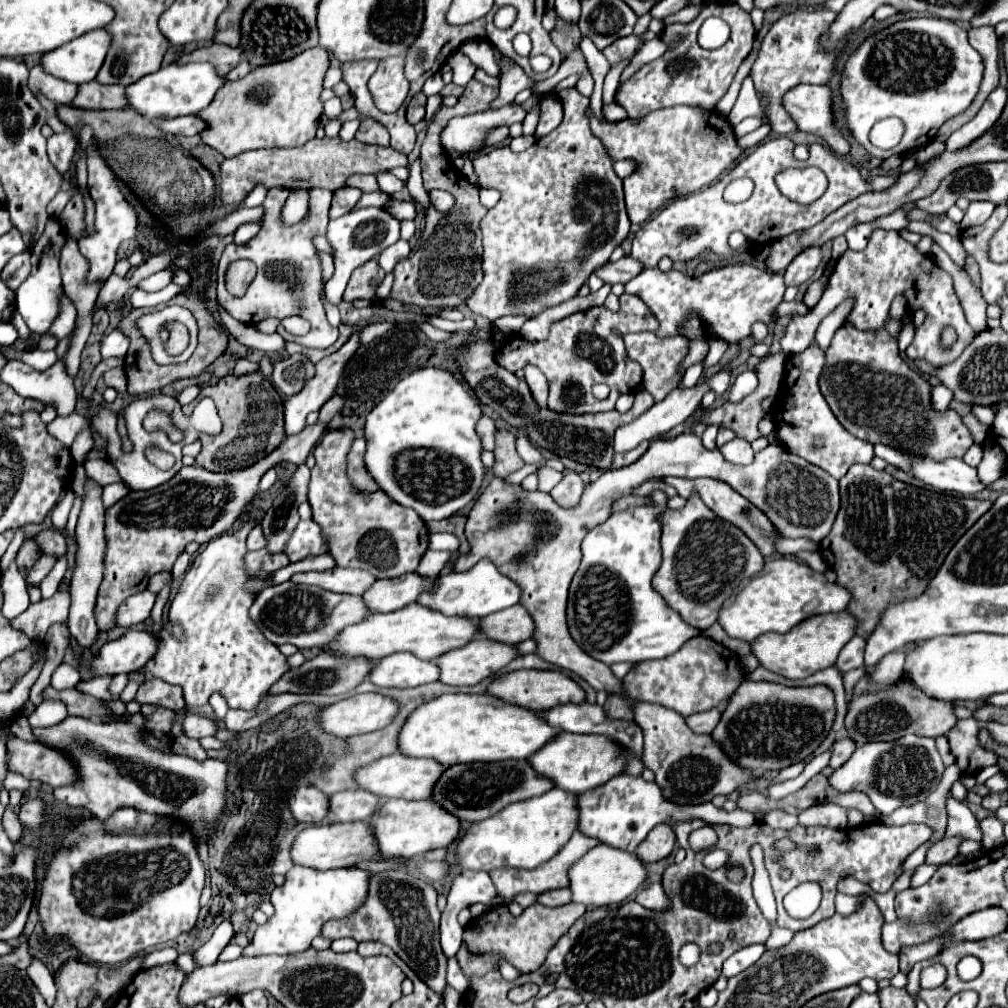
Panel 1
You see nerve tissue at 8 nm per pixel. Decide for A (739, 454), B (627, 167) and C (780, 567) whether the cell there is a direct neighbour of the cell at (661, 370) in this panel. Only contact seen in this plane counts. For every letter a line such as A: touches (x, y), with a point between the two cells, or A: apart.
A: apart
B: apart
C: apart

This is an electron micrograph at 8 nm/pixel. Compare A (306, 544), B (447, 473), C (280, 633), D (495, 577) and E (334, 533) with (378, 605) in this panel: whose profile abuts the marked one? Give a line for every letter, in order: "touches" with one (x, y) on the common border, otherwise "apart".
A: apart
B: apart
C: touches (366, 604)
D: touches (427, 590)
E: touches (395, 577)

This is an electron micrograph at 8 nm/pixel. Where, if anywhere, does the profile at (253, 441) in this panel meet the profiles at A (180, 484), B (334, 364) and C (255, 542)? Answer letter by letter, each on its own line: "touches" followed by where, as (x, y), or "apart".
A: touches (244, 467)
B: touches (283, 417)
C: apart

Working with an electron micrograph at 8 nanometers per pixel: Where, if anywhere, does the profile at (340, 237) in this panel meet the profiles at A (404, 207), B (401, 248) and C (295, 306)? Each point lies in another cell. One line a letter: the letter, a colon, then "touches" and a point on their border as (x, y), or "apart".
A: touches (391, 214)
B: touches (387, 246)
C: touches (327, 226)

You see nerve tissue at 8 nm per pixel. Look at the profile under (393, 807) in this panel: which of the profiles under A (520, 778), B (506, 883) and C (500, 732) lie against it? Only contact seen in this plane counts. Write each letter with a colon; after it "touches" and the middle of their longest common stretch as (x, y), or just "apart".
A: touches (444, 809)
B: apart
C: apart

